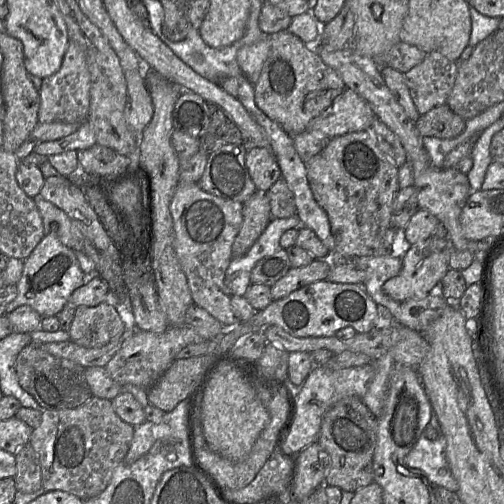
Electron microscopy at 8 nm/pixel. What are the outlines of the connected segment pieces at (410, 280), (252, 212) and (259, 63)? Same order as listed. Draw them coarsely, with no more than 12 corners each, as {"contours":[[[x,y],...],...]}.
{"contours":[[[447,237],[413,244],[382,289],[395,301],[425,298],[449,267]],[[266,192],[243,204],[232,258],[244,256],[274,219]],[[271,35],[238,50],[237,62],[252,84],[258,81]]]}

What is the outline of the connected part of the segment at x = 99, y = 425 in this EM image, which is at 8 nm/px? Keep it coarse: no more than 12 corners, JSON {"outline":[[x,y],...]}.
{"outline":[[112,401],[41,411],[42,488],[99,496],[134,426]]}

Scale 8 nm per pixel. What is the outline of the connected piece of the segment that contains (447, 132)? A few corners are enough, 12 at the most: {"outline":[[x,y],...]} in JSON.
{"outline":[[443,104],[420,115],[422,137],[452,139],[466,120]]}

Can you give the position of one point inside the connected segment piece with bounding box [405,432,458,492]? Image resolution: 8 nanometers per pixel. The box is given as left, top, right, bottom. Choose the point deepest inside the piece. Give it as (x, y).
(428, 456)

